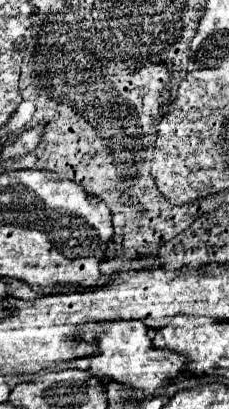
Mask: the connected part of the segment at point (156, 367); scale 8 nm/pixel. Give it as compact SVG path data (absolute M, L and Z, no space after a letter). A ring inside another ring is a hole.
M115 321L109 323L109 329L105 333L99 333L95 339L87 337L87 341L95 341L99 345L99 355L89 357L91 359L91 373L93 375L107 375L109 379L115 379L123 385L129 385L133 389L141 391L155 391L159 387L165 387L175 381L175 377L181 373L185 365L185 357L173 351L155 349L151 345L151 339L147 335L147 327L139 325L137 321Z

